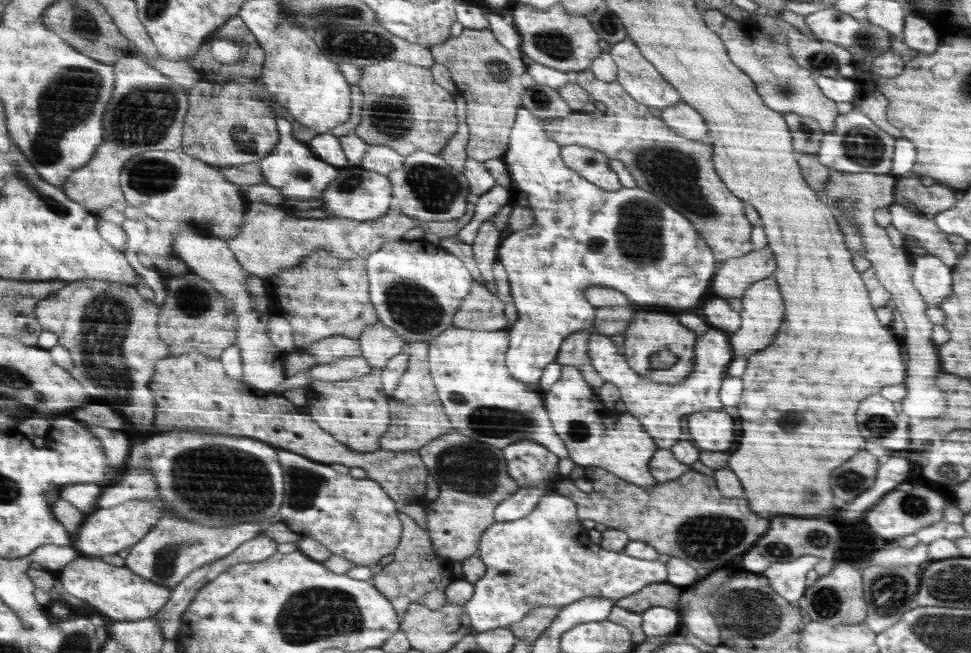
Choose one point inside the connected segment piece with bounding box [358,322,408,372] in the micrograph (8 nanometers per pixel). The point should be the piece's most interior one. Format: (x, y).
(379, 343)

